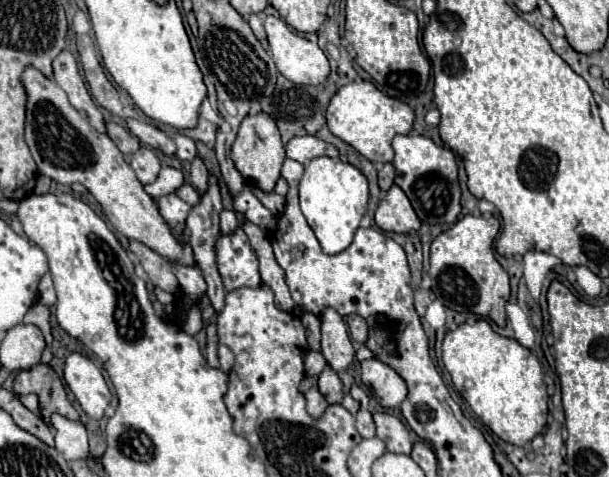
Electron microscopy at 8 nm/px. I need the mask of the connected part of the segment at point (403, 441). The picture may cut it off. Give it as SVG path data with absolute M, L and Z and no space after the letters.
M374 413L374 423L376 423L376 435L386 443L386 449L390 453L410 455L412 451L410 433L400 419L396 419L390 413Z

